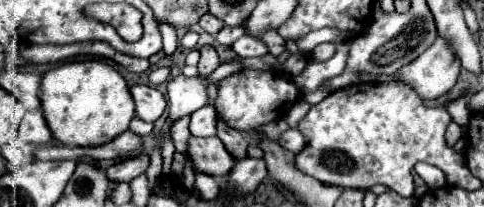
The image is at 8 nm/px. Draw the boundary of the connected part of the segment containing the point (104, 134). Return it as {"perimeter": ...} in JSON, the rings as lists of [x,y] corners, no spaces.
{"perimeter":[[[97,59],[63,63],[41,79],[41,107],[53,137],[69,147],[101,147],[129,129],[135,103],[125,79]]]}

